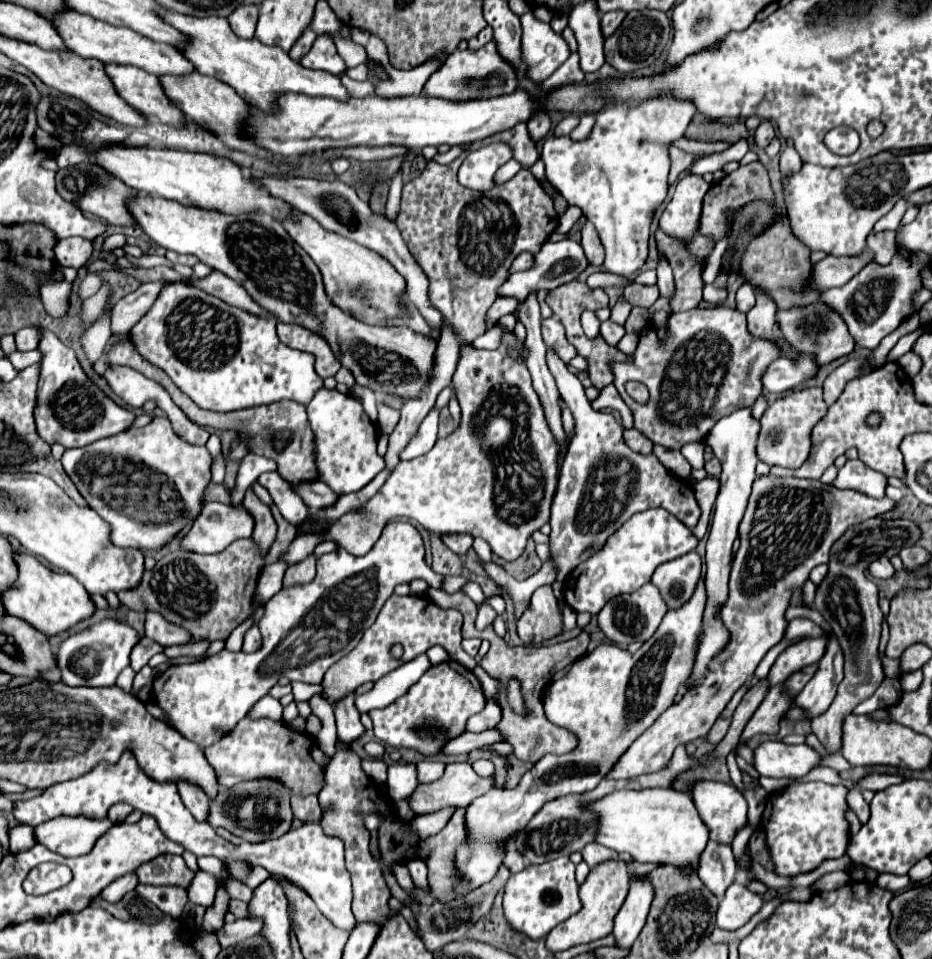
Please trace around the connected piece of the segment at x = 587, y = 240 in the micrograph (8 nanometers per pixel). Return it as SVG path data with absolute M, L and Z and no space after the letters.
M586 222L586 224L582 224L580 234L582 235L581 244L584 252L586 252L586 258L589 265L602 265L604 262L605 253L598 236L598 232L596 232L596 228L594 228L590 222Z

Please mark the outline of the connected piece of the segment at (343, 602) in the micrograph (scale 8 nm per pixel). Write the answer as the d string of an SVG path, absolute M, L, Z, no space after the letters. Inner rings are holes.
M388 522L382 530L382 536L372 546L372 550L364 556L354 556L342 548L322 554L316 560L316 578L310 584L298 584L290 588L282 588L278 594L274 594L264 604L264 614L258 622L258 628L264 636L264 646L254 654L244 652L228 652L220 650L218 654L196 662L196 664L184 664L184 666L172 666L164 674L160 674L154 680L152 696L156 704L170 716L172 726L186 736L188 740L196 742L198 746L210 746L212 742L220 740L220 734L216 728L234 728L248 710L268 694L268 690L278 682L280 676L286 676L290 680L300 680L308 684L320 684L326 670L338 662L342 656L354 650L354 646L360 642L364 630L372 626L376 620L380 608L384 602L392 596L392 590L396 584L410 582L414 578L424 578L430 588L442 590L446 576L436 574L432 568L424 562L424 542L420 532L408 524L408 522Z

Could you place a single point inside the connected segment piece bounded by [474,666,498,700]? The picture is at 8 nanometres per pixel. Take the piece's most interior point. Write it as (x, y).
(489, 685)

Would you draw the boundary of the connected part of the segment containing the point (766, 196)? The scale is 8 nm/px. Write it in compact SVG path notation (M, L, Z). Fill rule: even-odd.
M752 162L748 166L740 166L736 172L726 174L720 182L714 182L712 188L706 192L704 198L704 208L702 208L702 216L700 216L700 234L704 236L712 236L714 242L718 242L722 238L722 230L728 230L728 216L726 210L740 210L742 206L756 202L756 200L764 200L764 202L774 202L774 192L770 188L770 180L768 180L768 172L760 162Z

